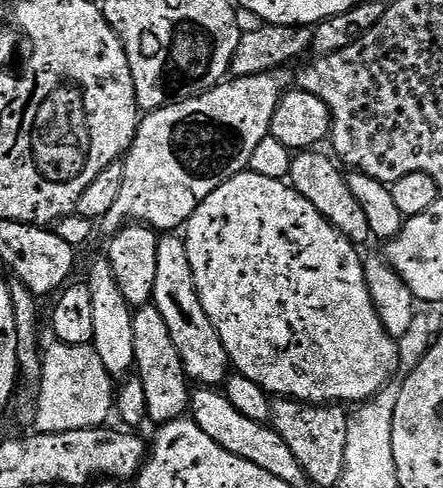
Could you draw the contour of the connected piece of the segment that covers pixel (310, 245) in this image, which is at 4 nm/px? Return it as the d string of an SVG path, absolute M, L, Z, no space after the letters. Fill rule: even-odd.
M248 170L240 172L235 178L223 182L219 190L201 203L191 214L191 218L183 226L183 239L187 246L187 258L191 262L191 270L195 274L195 286L199 294L199 302L203 302L203 310L207 310L207 318L211 318L211 326L219 334L223 346L229 355L230 365L240 375L251 378L264 392L273 398L299 400L303 404L324 404L326 406L352 406L372 400L382 388L390 383L389 376L399 372L401 355L397 353L398 341L383 326L379 314L373 305L371 290L367 290L365 262L358 245L352 244L342 232L335 230L307 198L303 198L285 180L263 178L263 174L255 174Z

